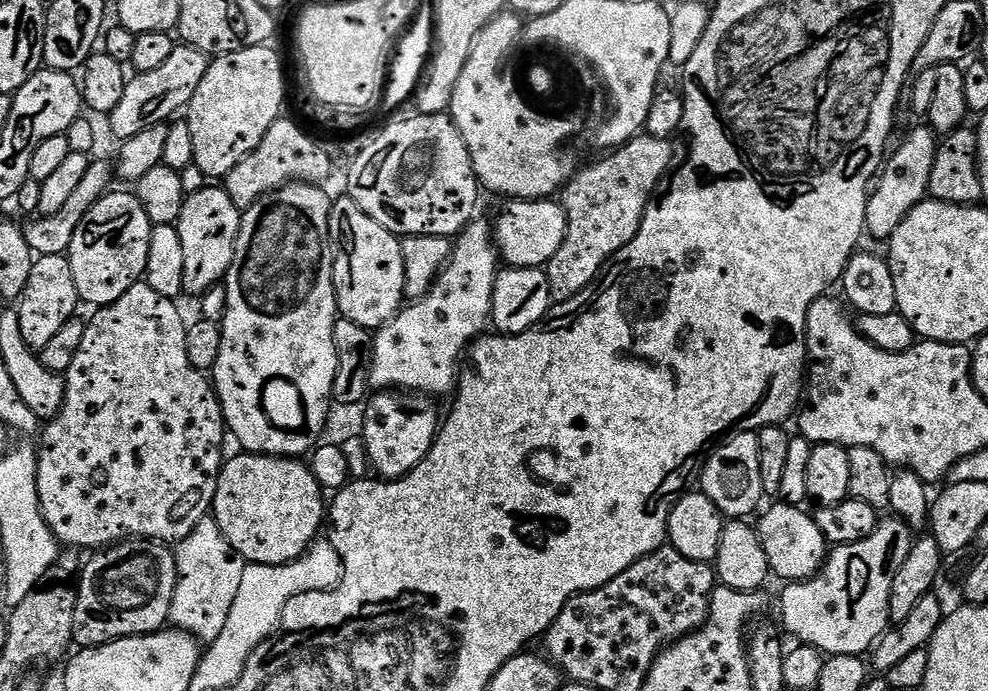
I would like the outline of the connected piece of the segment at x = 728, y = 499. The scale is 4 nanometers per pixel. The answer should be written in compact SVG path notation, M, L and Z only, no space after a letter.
M738 432L729 435L705 459L702 471L698 476L699 487L710 498L710 502L718 506L718 510L724 513L725 517L748 518L756 507L757 509L761 507L760 499L765 499L766 493L762 486L762 465L758 459L759 449L760 438L756 432Z

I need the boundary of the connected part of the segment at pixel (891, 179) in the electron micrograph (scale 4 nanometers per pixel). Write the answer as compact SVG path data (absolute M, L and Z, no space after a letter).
M921 126L916 128L900 144L896 153L893 151L887 157L886 163L871 189L864 226L867 235L876 240L887 242L892 239L894 230L902 226L902 218L914 210L929 195L930 170L934 170L934 158L938 137L931 128Z

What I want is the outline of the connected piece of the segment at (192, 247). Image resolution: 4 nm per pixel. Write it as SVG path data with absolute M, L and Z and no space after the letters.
M220 186L203 188L198 194L185 199L182 214L175 226L182 238L186 261L184 292L187 295L199 298L227 277L238 242L241 215L241 209L230 202L230 194L226 194Z

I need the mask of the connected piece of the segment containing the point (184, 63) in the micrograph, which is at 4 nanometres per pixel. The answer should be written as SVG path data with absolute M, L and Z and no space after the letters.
M177 46L174 54L170 54L169 60L158 66L158 70L136 72L129 79L122 94L122 102L118 102L118 106L114 106L110 113L112 132L117 136L117 141L134 138L134 134L142 134L142 130L150 126L171 121L179 113L176 112L179 108L180 111L187 109L188 103L194 98L194 90L198 90L198 82L202 82L206 74L209 63L209 57L204 53L187 46Z

